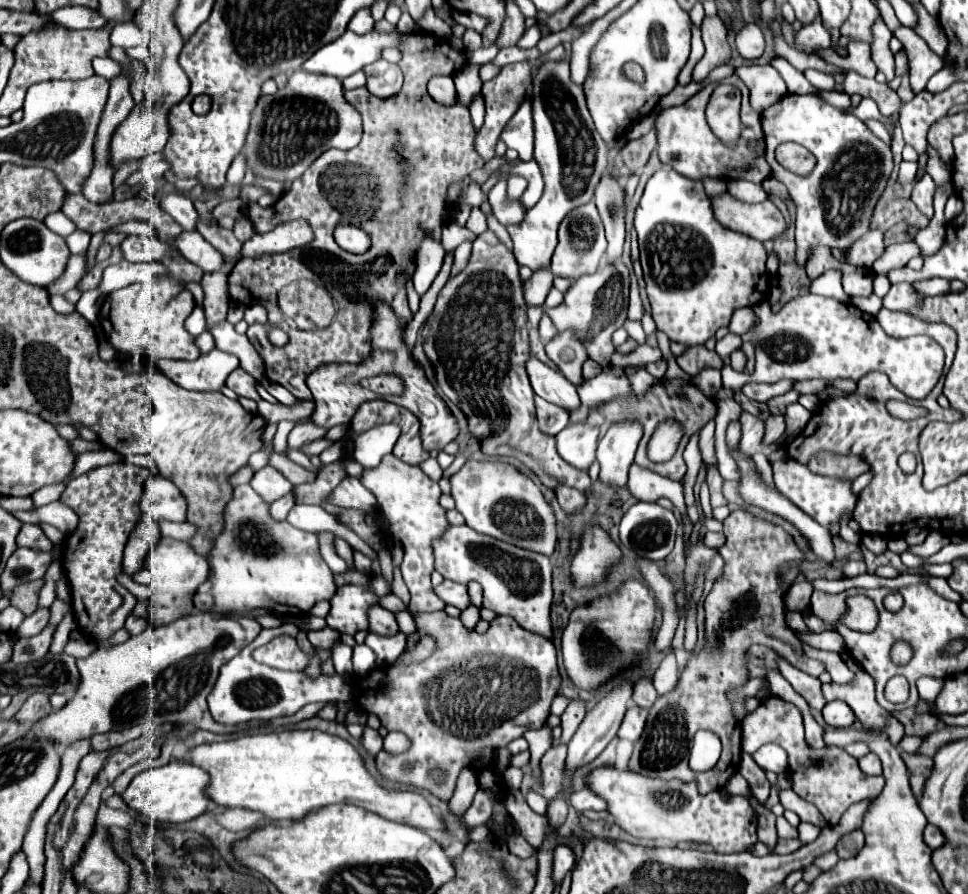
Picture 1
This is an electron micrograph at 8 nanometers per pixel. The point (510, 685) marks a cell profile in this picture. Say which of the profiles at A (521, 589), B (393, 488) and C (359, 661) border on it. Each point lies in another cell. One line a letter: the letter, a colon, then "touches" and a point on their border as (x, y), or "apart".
A: touches (523, 627)
B: touches (426, 612)
C: touches (364, 674)

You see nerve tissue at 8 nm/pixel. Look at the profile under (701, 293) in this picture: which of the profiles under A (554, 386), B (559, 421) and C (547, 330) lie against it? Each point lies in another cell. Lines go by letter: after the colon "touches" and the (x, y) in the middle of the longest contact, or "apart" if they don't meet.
A: apart
B: apart
C: apart

